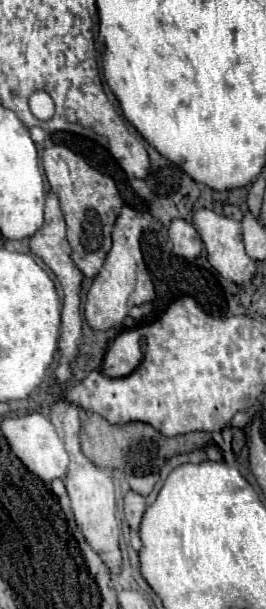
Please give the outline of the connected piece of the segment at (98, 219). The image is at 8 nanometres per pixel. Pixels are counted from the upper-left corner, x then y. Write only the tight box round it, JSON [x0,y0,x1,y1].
[42,144,124,278]

